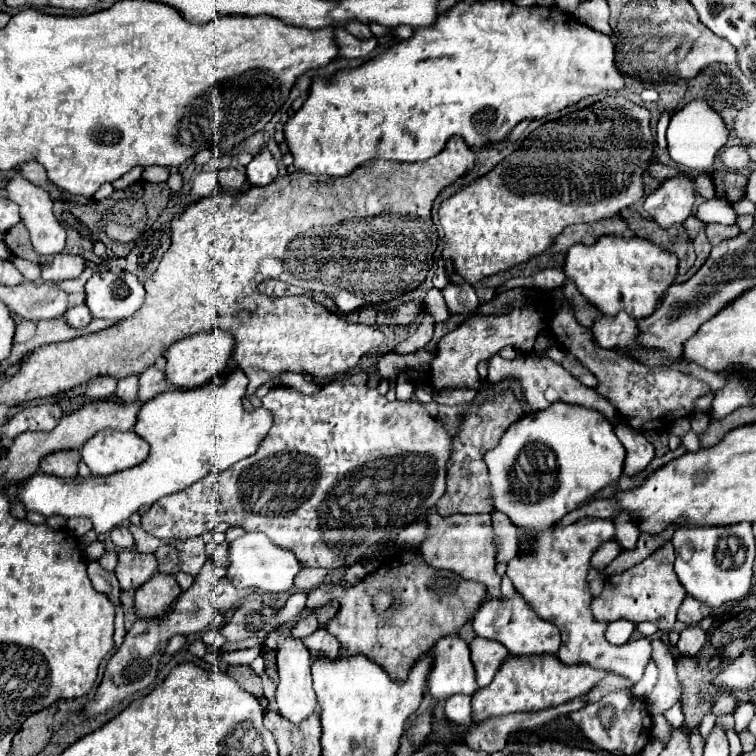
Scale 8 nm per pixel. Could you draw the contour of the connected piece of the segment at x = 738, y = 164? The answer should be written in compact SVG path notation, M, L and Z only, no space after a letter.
M728 146L728 148L722 148L720 150L720 160L726 168L730 170L748 170L750 166L750 158L748 158L748 152L746 152L746 146Z

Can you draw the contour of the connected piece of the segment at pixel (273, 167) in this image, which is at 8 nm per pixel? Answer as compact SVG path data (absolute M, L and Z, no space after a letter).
M262 150L252 158L252 162L246 166L248 182L254 186L266 186L278 176L278 162L268 150Z

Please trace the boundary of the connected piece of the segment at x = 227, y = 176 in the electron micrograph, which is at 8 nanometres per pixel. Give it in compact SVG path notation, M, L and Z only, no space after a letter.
M224 168L218 172L218 182L226 190L242 190L242 186L246 184L246 176L236 168Z

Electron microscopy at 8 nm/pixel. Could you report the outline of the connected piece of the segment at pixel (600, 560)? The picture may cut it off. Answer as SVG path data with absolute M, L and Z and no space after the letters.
M610 540L610 542L602 544L602 546L594 552L594 556L592 556L592 568L604 570L618 554L620 554L620 544L618 544L618 542Z

